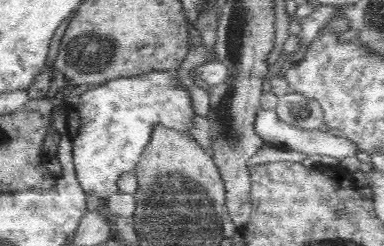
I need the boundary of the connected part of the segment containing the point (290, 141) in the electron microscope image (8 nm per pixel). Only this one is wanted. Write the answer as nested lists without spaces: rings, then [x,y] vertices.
[[[275,109],[262,110],[256,114],[254,129],[263,139],[263,143],[276,149],[299,151],[304,155],[330,155],[342,160],[356,156],[361,150],[357,143],[344,136],[334,136],[319,128],[300,129],[286,124],[278,118]]]

